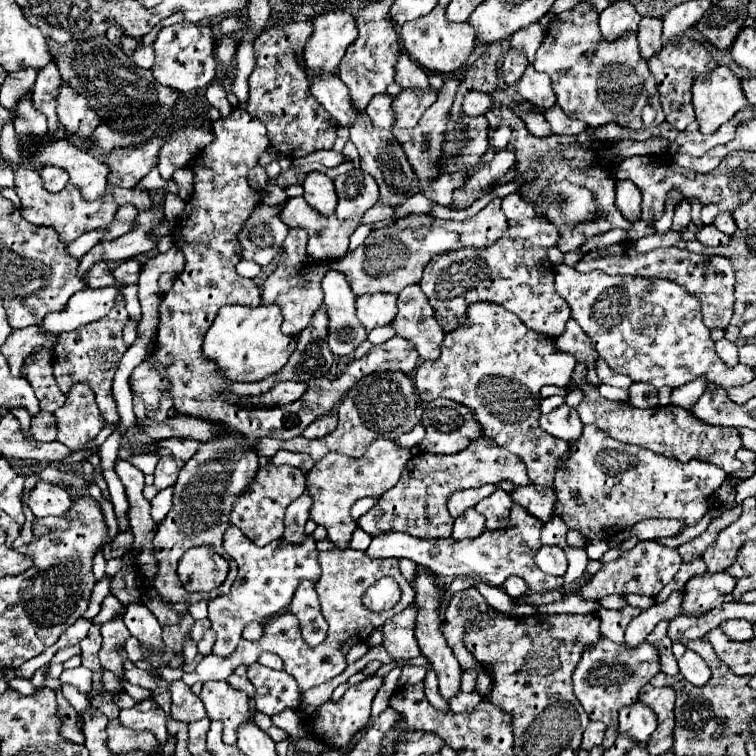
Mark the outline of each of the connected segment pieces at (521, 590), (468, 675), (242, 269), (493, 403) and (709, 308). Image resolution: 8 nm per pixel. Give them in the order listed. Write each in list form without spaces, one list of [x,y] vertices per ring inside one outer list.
[[[508,577],[508,581],[502,585],[502,589],[506,589],[506,593],[510,593],[510,597],[524,597],[528,593],[528,585],[524,579],[520,577]]]
[[[466,671],[466,673],[462,673],[462,685],[460,685],[460,689],[464,693],[474,693],[476,691],[476,679],[478,679],[478,671]]]
[[[240,261],[238,265],[236,265],[236,271],[242,275],[242,277],[256,277],[258,273],[260,273],[260,267],[256,265],[256,263],[252,263],[252,261]]]
[[[478,301],[468,307],[464,325],[458,325],[458,329],[446,333],[440,357],[436,361],[424,361],[416,367],[414,385],[416,393],[424,401],[446,397],[472,407],[474,415],[478,415],[478,423],[482,425],[486,437],[490,437],[496,445],[518,455],[526,463],[528,477],[532,483],[554,489],[554,473],[564,467],[566,457],[570,455],[570,447],[564,441],[558,441],[556,437],[550,437],[544,429],[540,429],[540,389],[544,385],[567,387],[574,373],[574,365],[574,357],[558,353],[558,349],[550,345],[550,337],[544,337],[528,329],[518,315],[506,311],[502,305]]]
[[[622,241],[612,247],[604,249],[594,249],[582,257],[576,265],[578,271],[588,273],[588,271],[602,271],[608,275],[642,275],[642,277],[660,277],[678,283],[684,287],[690,295],[698,297],[700,307],[702,307],[702,319],[704,325],[710,329],[726,329],[730,319],[732,319],[732,305],[734,305],[734,271],[730,261],[720,255],[698,255],[688,249],[680,247],[666,247],[666,249],[654,249],[646,255],[638,255],[634,251],[634,245],[630,241]]]

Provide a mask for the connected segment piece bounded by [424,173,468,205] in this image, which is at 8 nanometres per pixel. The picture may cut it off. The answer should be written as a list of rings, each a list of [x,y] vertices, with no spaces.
[[[448,173],[448,175],[440,175],[428,189],[426,189],[426,197],[436,201],[438,205],[450,205],[452,201],[452,191],[462,187],[466,183],[466,173]]]

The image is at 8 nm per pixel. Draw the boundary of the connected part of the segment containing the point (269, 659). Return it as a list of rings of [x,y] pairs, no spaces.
[[[262,653],[258,657],[258,661],[262,665],[266,665],[266,667],[272,667],[272,669],[284,669],[284,661],[278,655],[274,655],[274,653]]]

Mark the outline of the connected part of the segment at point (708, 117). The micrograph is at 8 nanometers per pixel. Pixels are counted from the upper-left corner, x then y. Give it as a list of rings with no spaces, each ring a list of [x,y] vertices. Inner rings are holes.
[[[716,67],[712,73],[694,79],[692,107],[700,123],[700,133],[708,135],[744,109],[746,97],[738,77],[728,67]]]

